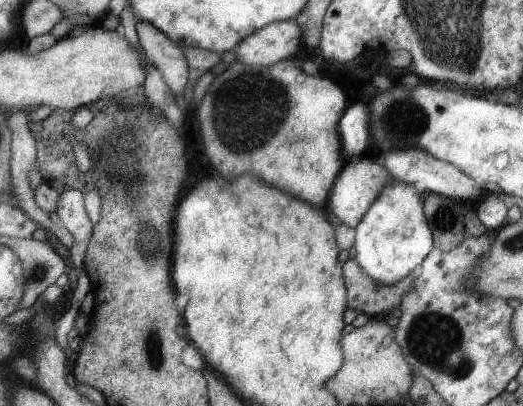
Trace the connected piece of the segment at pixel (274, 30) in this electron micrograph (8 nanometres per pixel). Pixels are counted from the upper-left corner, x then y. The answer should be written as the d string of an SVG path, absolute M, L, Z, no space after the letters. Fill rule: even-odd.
M295 20L272 22L247 36L239 48L235 64L245 66L271 66L291 59L301 46L301 26Z

